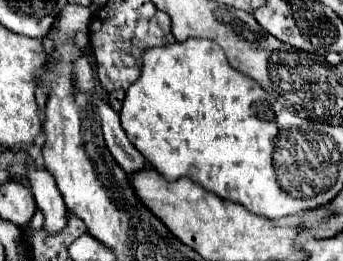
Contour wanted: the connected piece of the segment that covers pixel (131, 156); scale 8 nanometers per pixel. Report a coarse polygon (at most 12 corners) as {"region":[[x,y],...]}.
{"region":[[97,98],[103,136],[115,162],[143,170],[145,158],[129,142],[119,114]]}

